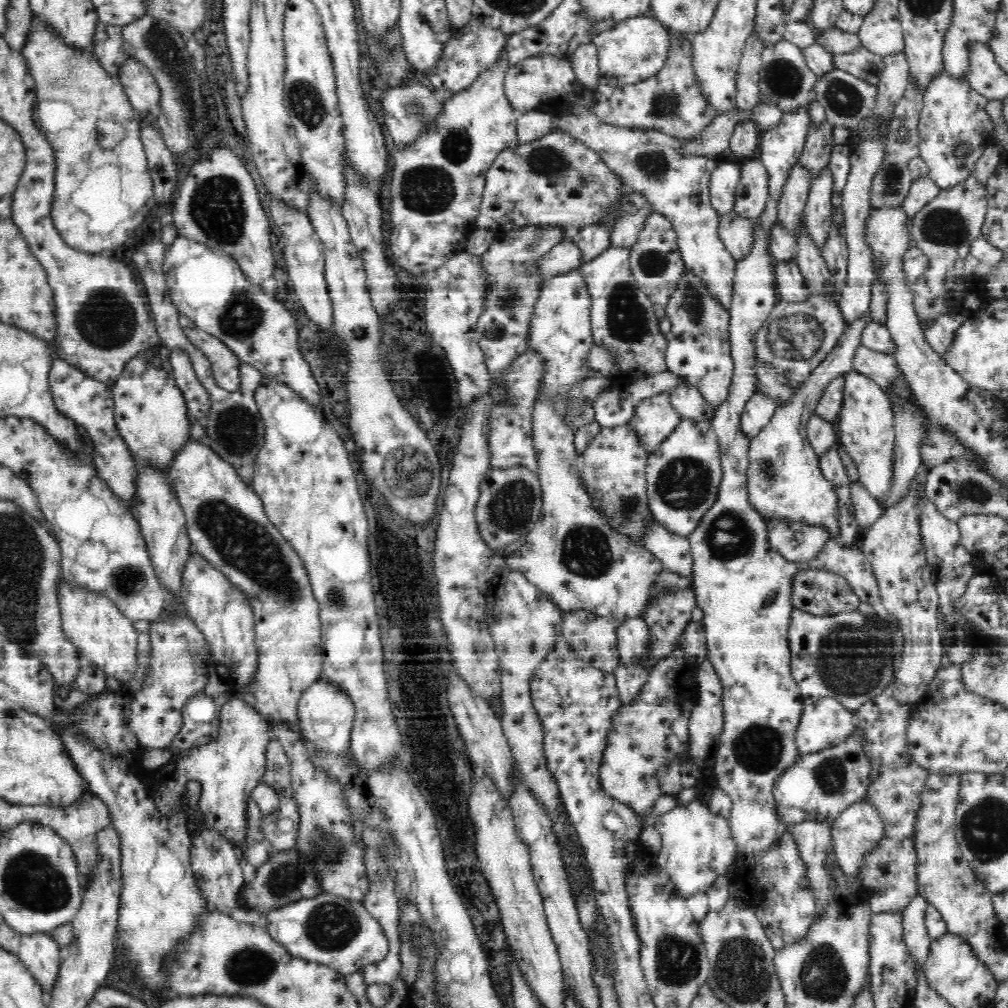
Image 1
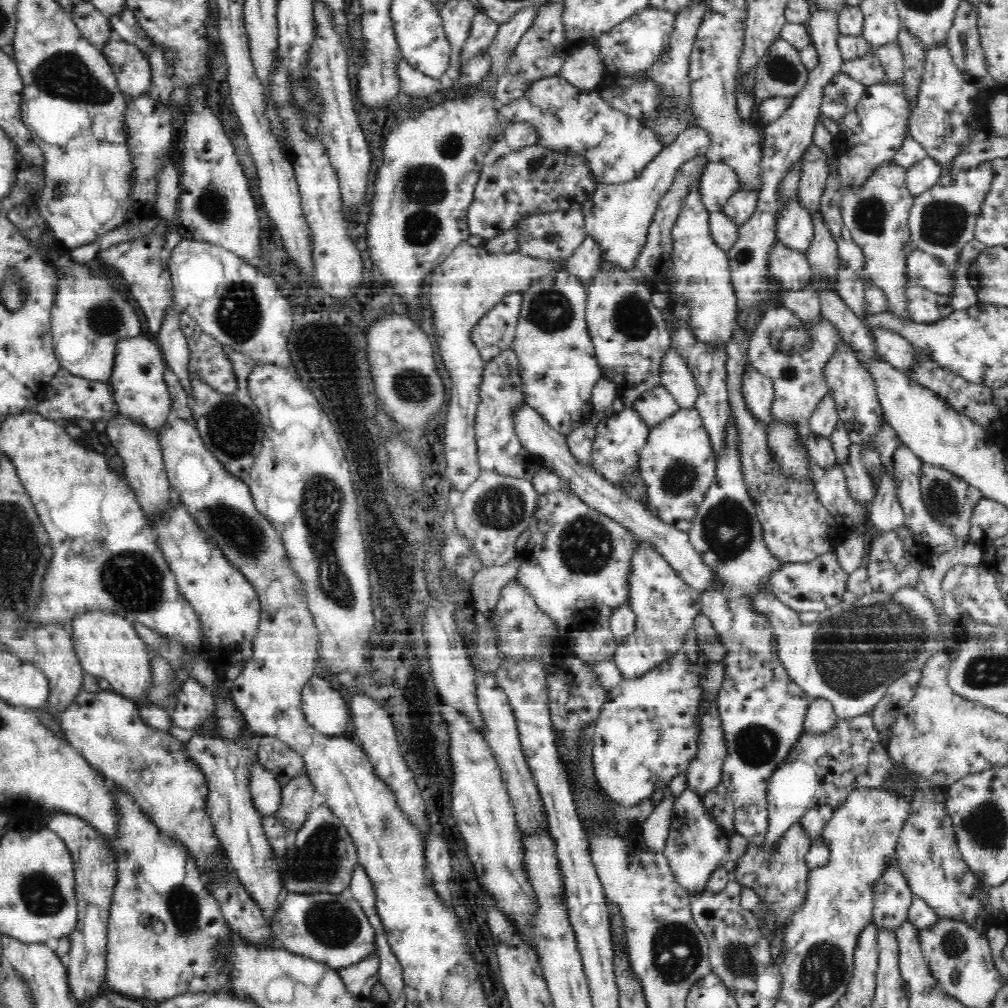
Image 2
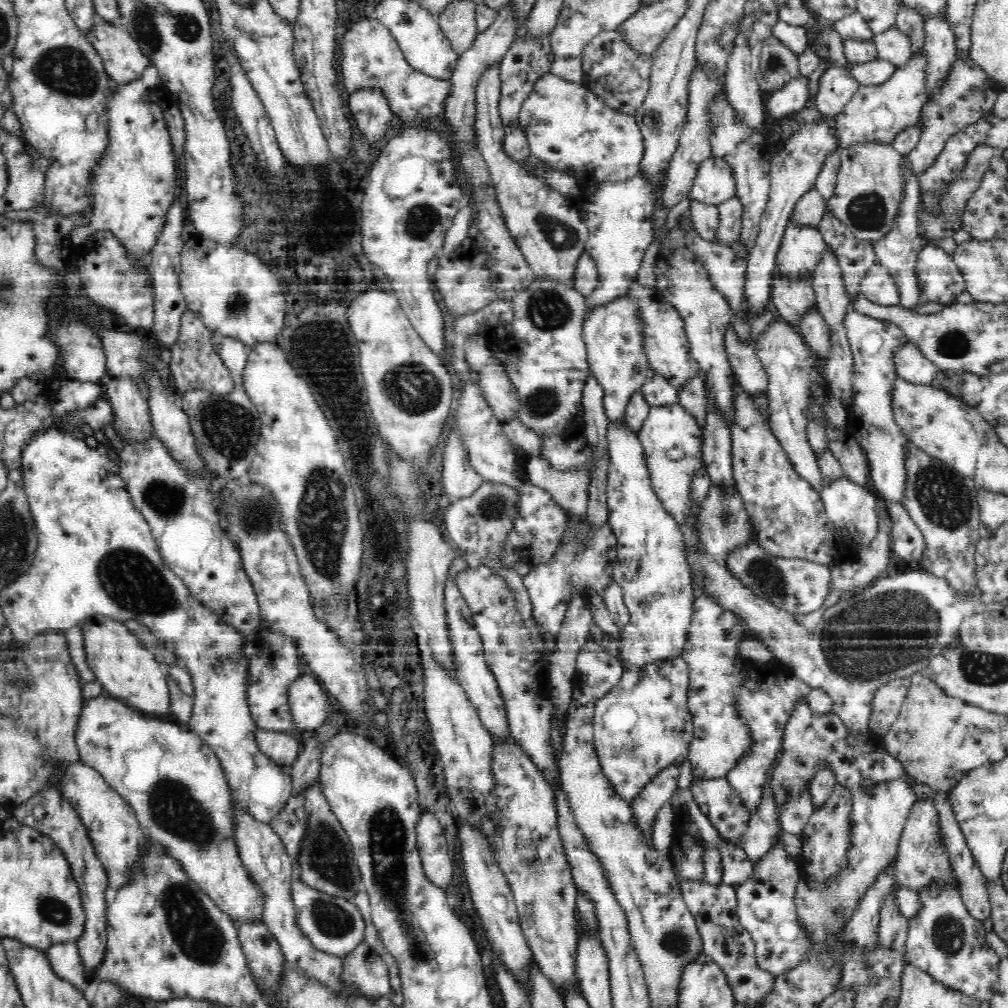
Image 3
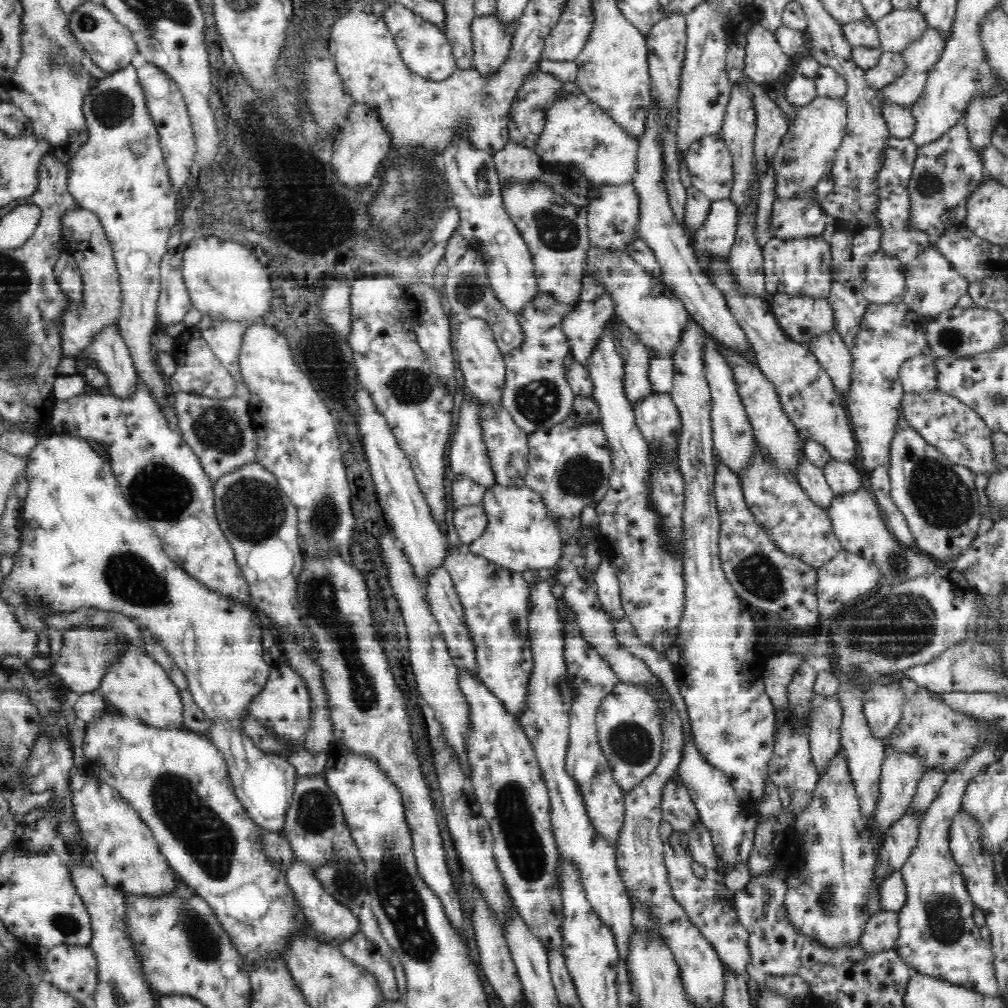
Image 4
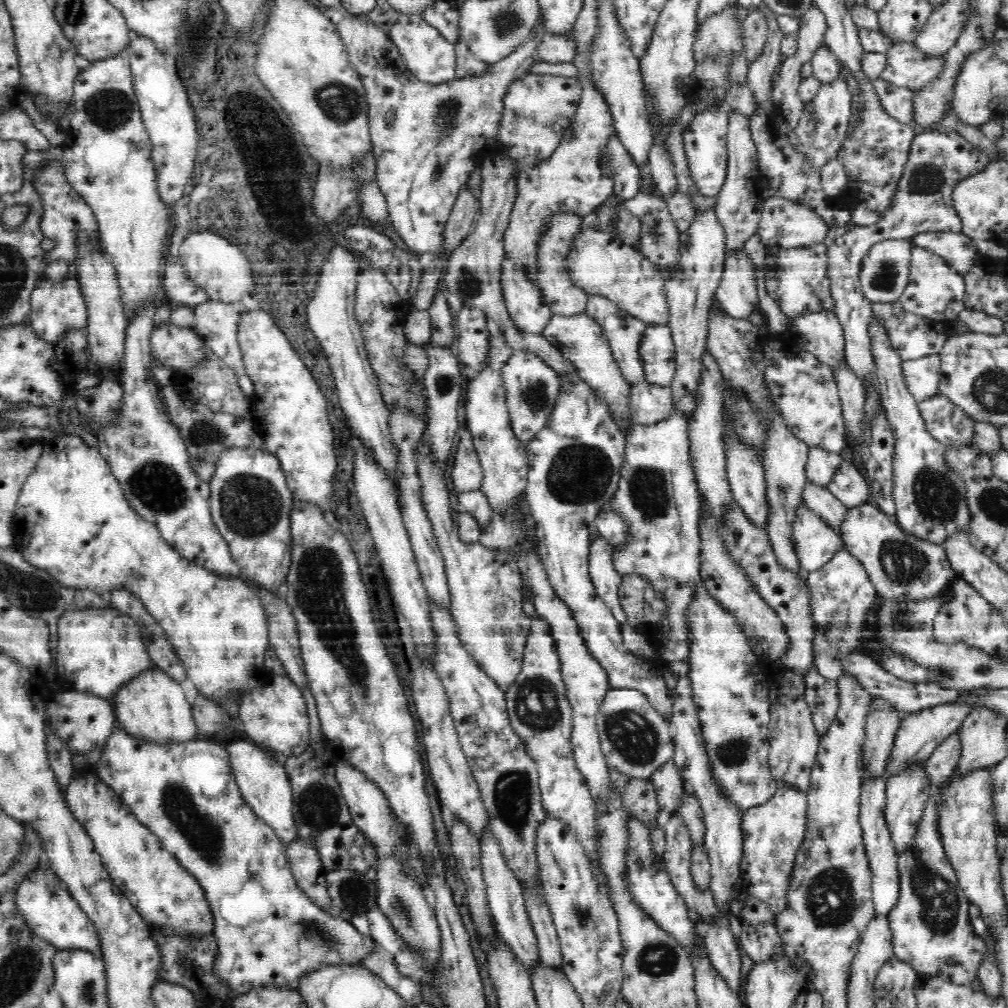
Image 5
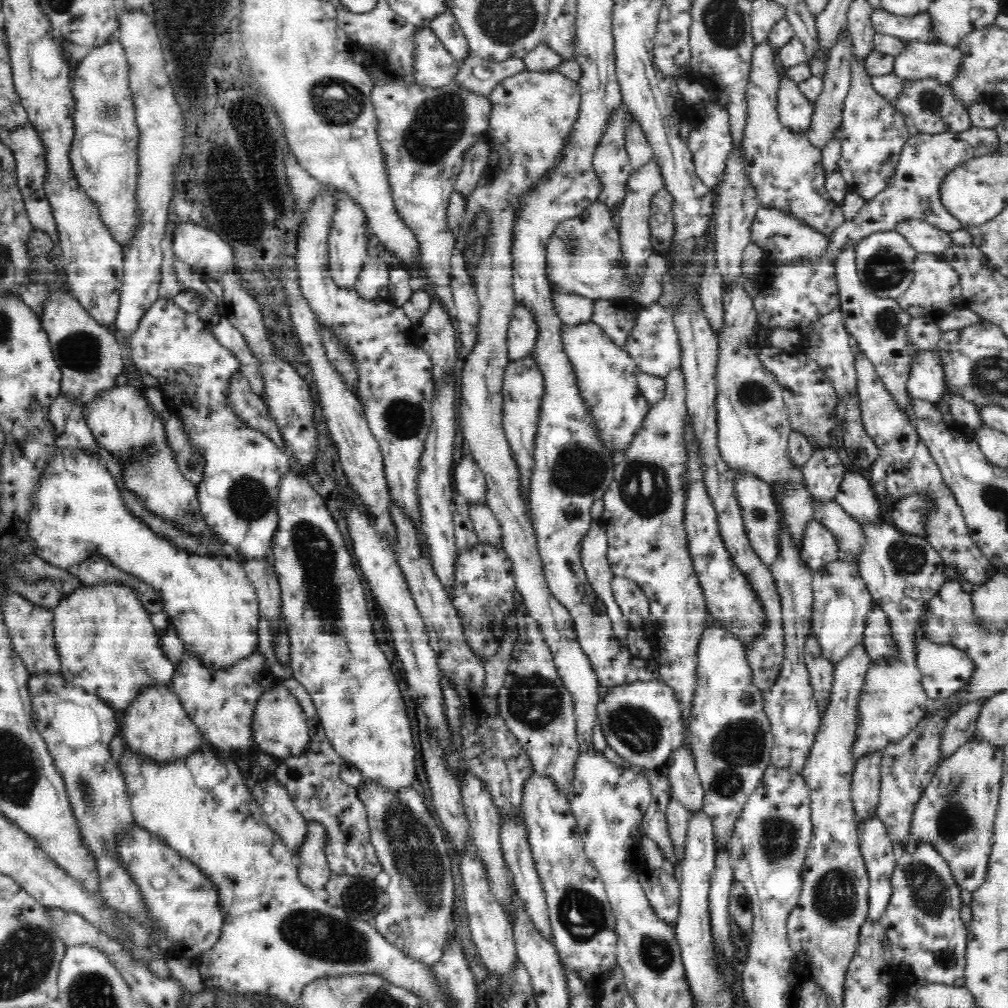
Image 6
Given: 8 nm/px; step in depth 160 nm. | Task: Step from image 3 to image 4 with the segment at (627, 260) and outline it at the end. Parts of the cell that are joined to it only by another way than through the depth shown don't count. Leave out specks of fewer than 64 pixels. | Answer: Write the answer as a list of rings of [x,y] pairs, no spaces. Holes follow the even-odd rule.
[[[632,182],[614,185],[596,185],[592,198],[587,204],[589,224],[589,245],[604,255],[628,252],[628,246],[638,238],[641,200]],[[604,288],[604,292],[590,302],[579,300],[576,310],[565,318],[565,331],[578,363],[584,366],[592,344],[598,340],[602,326],[614,312],[611,292],[609,288]]]

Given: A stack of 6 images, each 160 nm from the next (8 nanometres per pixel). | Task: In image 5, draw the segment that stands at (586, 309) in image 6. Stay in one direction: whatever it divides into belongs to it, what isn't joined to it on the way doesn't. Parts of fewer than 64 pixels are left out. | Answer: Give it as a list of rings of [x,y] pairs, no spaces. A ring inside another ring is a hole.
[[[569,210],[554,212],[544,218],[538,226],[538,240],[534,244],[534,280],[543,292],[545,301],[550,305],[553,314],[572,316],[584,312],[588,293],[576,287],[569,273],[569,256],[575,240],[584,230],[583,217]]]

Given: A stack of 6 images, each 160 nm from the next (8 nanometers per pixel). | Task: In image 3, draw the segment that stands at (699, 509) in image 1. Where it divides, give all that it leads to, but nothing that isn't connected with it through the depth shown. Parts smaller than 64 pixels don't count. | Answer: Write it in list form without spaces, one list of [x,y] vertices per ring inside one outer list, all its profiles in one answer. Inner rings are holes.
[[[679,404],[650,410],[650,416],[643,425],[638,439],[652,488],[667,515],[684,529],[687,520],[695,516],[693,480],[705,471],[703,428],[694,414]]]

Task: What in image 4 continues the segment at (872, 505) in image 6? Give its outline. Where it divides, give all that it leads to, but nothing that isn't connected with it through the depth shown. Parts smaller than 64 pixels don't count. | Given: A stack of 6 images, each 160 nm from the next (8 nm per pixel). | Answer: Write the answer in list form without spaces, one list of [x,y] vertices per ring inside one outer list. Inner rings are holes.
[[[830,458],[822,468],[825,479],[834,494],[852,492],[864,481],[864,472],[860,467],[840,462],[834,458]]]

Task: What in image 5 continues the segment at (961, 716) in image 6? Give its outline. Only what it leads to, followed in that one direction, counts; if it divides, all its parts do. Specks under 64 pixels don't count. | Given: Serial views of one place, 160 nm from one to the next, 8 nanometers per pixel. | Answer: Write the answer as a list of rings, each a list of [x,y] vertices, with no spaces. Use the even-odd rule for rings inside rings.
[[[954,733],[934,750],[933,755],[922,766],[924,777],[928,779],[928,785],[932,790],[939,789],[952,777],[959,758],[960,741]]]

